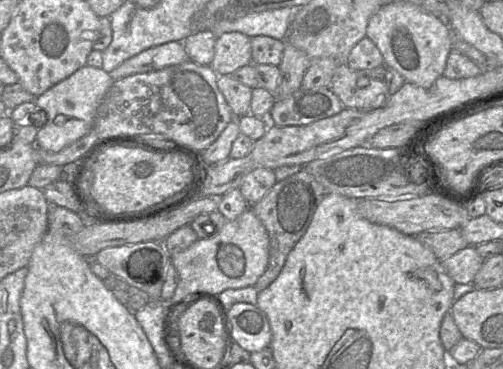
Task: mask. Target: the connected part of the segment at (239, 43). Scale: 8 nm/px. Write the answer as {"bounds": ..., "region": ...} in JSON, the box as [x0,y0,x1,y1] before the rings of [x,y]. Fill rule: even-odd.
{"bounds":[211,32,252,75],"region":[[[240,32],[217,36],[211,68],[218,75],[230,75],[252,63],[251,38]]]}

